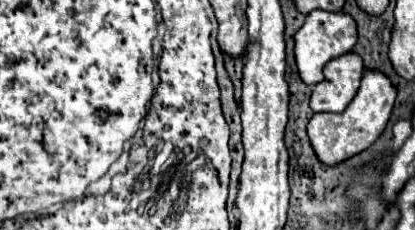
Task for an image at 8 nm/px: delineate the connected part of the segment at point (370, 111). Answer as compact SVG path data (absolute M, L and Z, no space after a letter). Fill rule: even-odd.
M377 70L365 72L357 96L351 100L351 104L341 112L341 114L313 114L309 120L309 140L315 150L315 156L319 162L327 166L335 166L363 150L367 150L385 130L385 124L391 116L391 108L395 102L397 90L391 86L389 78Z

